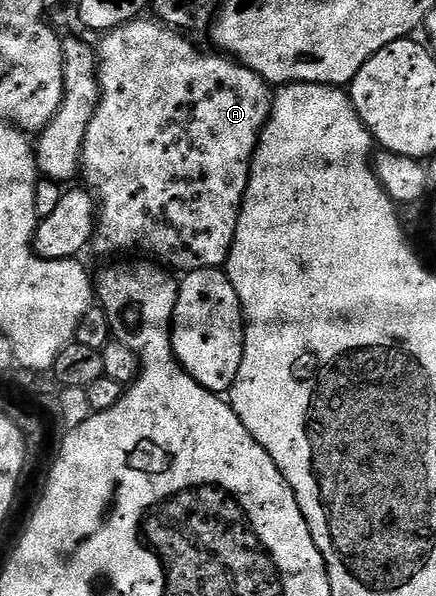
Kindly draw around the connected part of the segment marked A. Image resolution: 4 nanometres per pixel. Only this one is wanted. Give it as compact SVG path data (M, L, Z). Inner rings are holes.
M142 16L135 17L123 26L105 31L101 35L102 43L97 43L97 71L99 84L99 102L95 114L88 123L84 136L80 178L85 189L96 196L96 214L92 250L98 254L118 254L121 250L139 250L139 255L157 260L171 271L189 272L192 270L217 270L225 267L230 249L236 236L236 224L240 220L240 208L248 188L250 165L258 147L258 137L270 118L272 90L265 80L252 72L241 62L221 53L205 54L189 42L185 33L179 32L157 20L145 22Z

